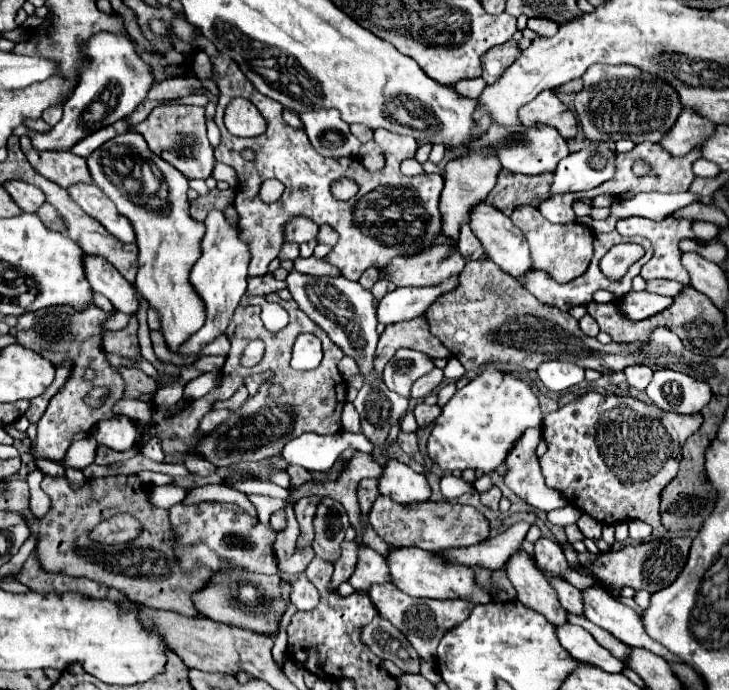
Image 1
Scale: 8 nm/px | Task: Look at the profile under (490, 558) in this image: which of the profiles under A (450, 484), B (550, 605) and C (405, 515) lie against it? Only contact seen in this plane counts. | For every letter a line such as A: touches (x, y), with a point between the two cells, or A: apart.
A: apart
B: touches (510, 556)
C: touches (463, 546)

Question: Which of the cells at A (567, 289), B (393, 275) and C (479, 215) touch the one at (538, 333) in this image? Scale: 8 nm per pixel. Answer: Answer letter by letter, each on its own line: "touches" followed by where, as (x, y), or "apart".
A: touches (539, 300)
B: touches (463, 268)
C: touches (501, 268)

